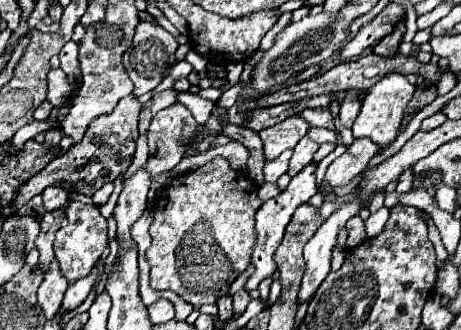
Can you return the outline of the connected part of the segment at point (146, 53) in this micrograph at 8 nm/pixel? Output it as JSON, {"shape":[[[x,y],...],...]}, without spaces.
{"shape":[[[140,22],[136,26],[132,48],[122,54],[122,64],[126,68],[126,74],[134,82],[134,96],[152,92],[162,82],[166,70],[176,62],[176,56],[174,56],[176,48],[178,48],[178,40],[162,26],[154,22]]]}

